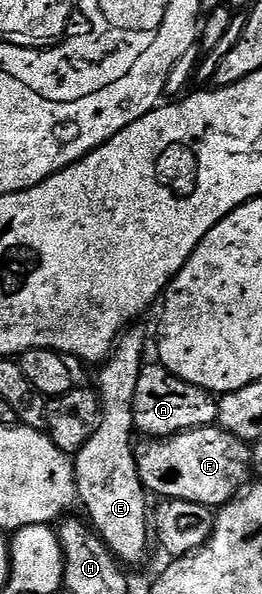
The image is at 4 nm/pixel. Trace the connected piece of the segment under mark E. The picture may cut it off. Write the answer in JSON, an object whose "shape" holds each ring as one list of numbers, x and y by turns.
{"shape":[[135,325,120,335,114,351,103,360,98,368,99,424,89,441,73,456,78,502,81,507,83,503,91,526,123,565,141,562,147,555,147,539,149,543,149,492,137,473,136,444,131,443,131,435,136,434,137,381,145,365,143,350,146,347,147,335]]}

